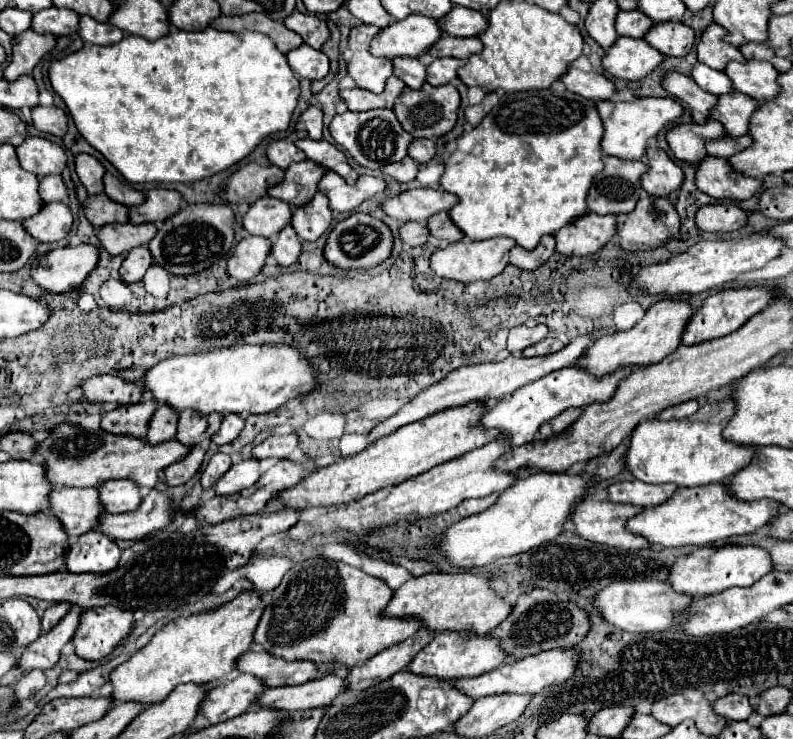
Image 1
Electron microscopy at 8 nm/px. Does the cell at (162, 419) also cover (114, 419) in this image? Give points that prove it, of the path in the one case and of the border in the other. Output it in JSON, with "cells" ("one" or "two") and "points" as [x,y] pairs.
{"cells":"two","points":[[145,439],[145,436],[147,436],[148,423],[151,421],[152,415],[155,413],[157,404]]}

